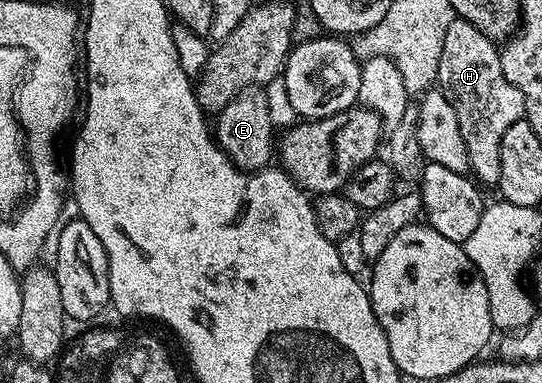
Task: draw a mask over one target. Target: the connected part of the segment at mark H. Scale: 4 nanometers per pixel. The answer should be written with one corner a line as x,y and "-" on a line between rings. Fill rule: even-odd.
454,18
443,38
443,54
439,54
435,84
447,102
451,102
455,118
459,118
459,134
463,134
463,146
467,146
469,172
482,185
496,186
503,134
507,134
507,129
515,126
515,122
519,122
525,114
523,94
519,94
519,90
507,82
507,74
503,74
498,45
487,38
487,34
475,30
471,22

